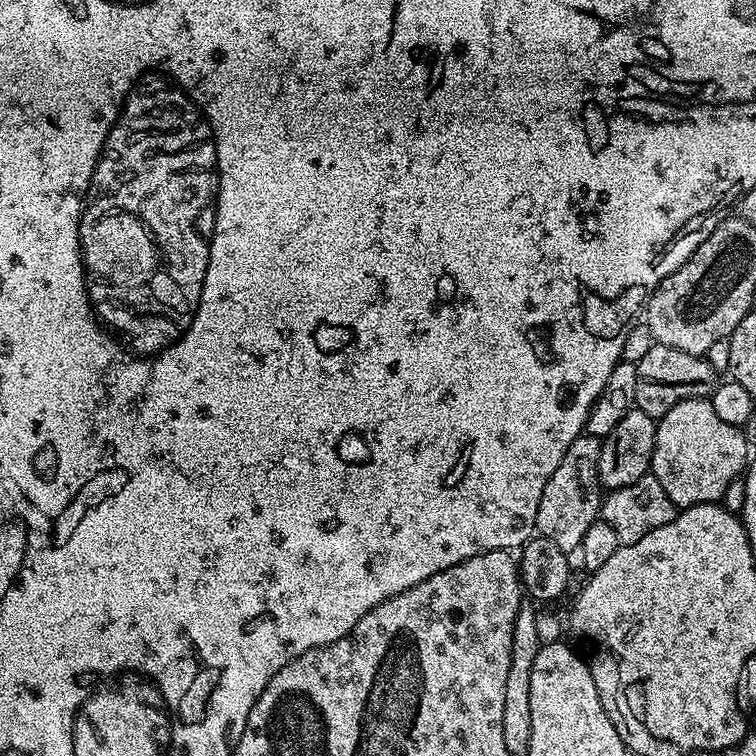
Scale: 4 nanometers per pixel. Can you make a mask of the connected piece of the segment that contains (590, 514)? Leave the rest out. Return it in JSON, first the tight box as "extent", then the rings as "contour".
{"extent":[536,434,602,554],"contour":[[[587,434],[574,438],[562,462],[558,462],[558,470],[550,474],[550,482],[546,482],[546,490],[542,490],[542,502],[538,502],[536,532],[569,554],[579,549],[586,530],[590,530],[600,515],[602,489],[596,476],[600,441],[601,437]]]}

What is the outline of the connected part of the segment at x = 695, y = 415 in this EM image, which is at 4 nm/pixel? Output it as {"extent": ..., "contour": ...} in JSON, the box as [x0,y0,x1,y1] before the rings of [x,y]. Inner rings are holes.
{"extent":[651,398,750,510],"contour":[[[701,398],[678,402],[678,406],[669,410],[657,423],[651,475],[656,476],[658,482],[662,482],[662,490],[666,490],[670,502],[674,502],[677,509],[683,510],[699,504],[714,504],[723,501],[728,487],[735,480],[737,483],[738,477],[745,471],[750,460],[748,440],[743,436],[744,434],[741,429],[730,426],[730,422],[722,422],[722,418],[718,418],[711,399]]]}

